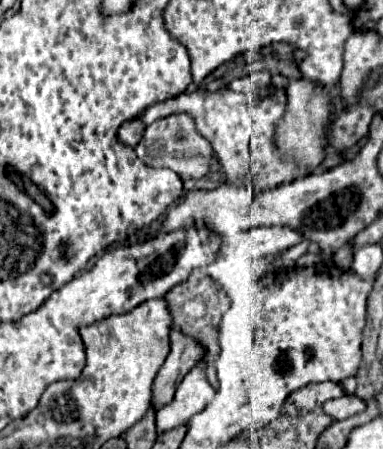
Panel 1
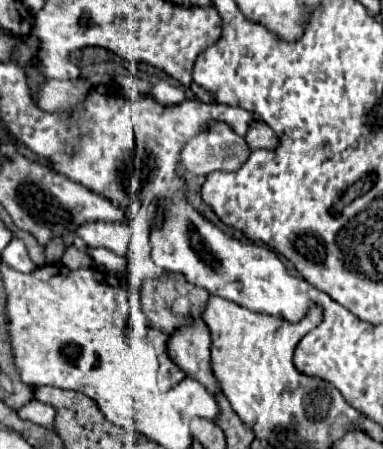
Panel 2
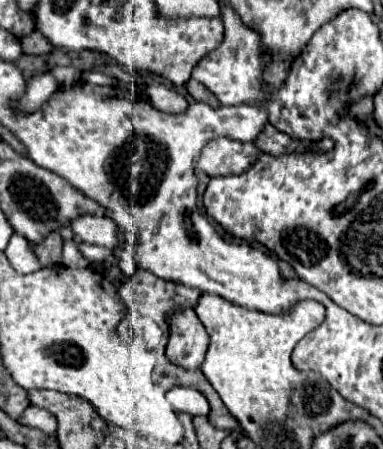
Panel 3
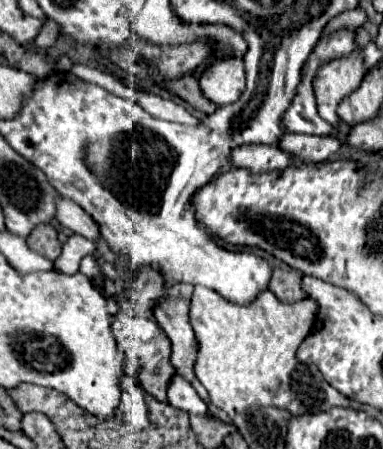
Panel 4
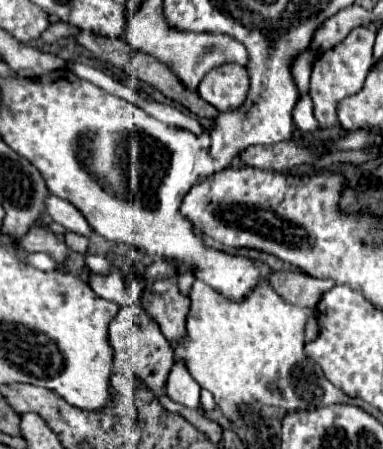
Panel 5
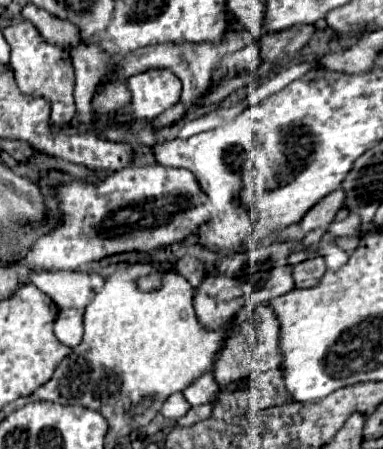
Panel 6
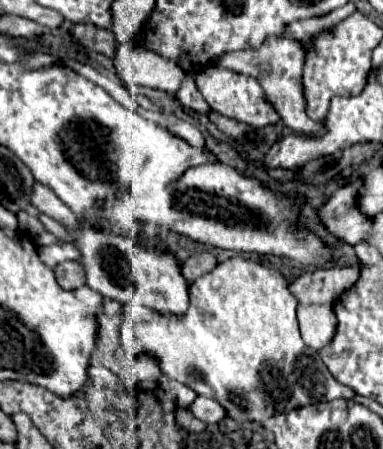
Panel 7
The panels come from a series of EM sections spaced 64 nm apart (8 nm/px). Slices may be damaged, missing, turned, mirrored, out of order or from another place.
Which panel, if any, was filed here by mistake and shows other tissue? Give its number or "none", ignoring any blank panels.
none

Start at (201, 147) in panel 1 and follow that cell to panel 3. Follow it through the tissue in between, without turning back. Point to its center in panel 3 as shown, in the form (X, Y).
(225, 157)

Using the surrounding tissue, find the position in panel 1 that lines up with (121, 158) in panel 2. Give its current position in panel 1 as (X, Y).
(261, 158)

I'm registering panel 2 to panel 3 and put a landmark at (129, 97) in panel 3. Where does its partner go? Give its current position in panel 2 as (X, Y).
(129, 97)

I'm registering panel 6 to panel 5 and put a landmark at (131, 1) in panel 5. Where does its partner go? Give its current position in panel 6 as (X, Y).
(251, 1)

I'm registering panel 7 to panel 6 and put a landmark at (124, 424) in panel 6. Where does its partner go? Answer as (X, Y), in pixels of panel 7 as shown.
(258, 424)

